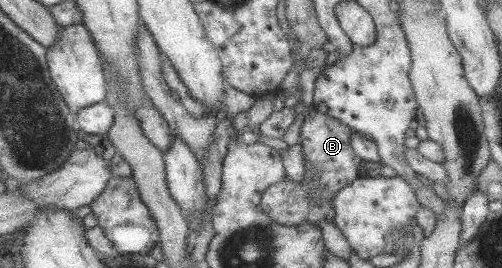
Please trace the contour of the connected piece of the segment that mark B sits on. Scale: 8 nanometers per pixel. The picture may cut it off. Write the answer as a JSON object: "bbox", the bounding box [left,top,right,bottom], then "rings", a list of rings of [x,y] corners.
{"bbox":[263,109,364,228],"rings":[[[312,109],[302,125],[299,142],[303,144],[309,165],[304,181],[294,181],[288,175],[284,181],[274,183],[263,198],[263,205],[274,221],[288,228],[301,228],[306,222],[321,225],[326,219],[336,221],[336,206],[332,204],[332,199],[362,177],[360,169],[364,160],[354,150],[354,131],[353,127],[342,123],[341,119]]]}

